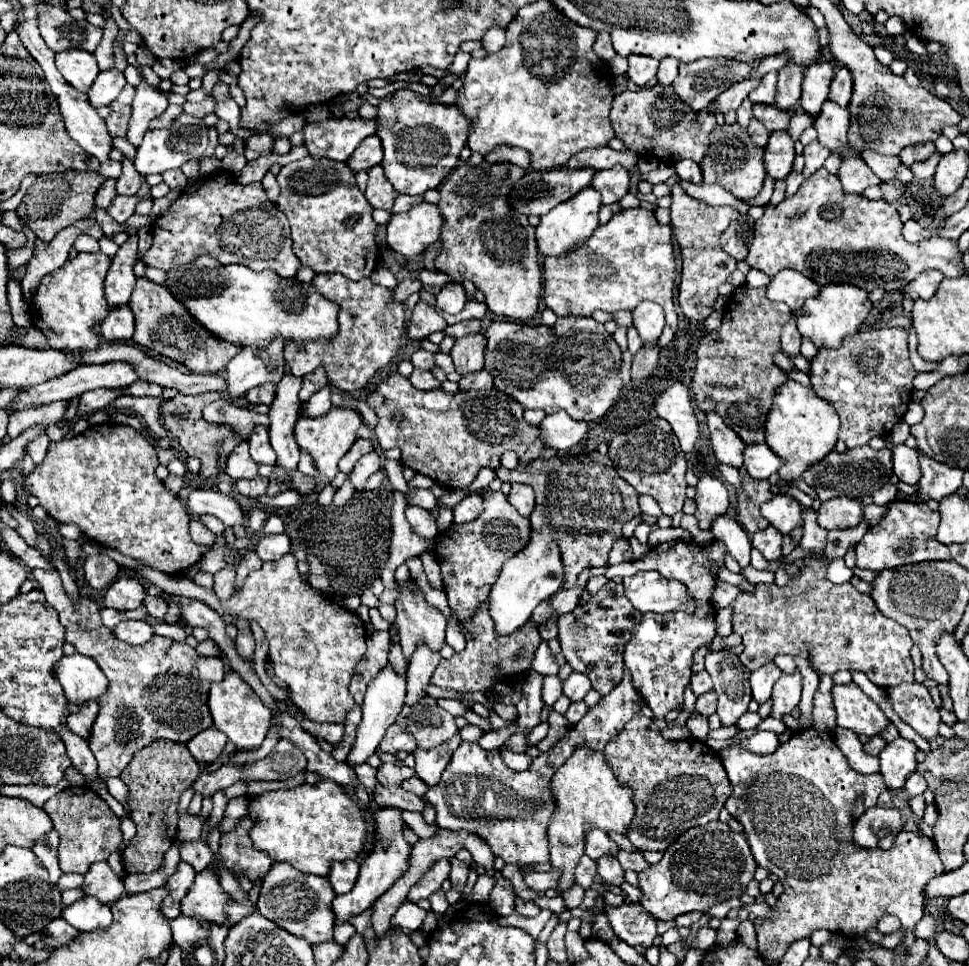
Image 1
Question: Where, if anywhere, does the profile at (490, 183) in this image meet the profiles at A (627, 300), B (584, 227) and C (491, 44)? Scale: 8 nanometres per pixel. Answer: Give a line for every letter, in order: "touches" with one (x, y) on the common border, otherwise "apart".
A: touches (543, 278)
B: touches (536, 243)
C: apart

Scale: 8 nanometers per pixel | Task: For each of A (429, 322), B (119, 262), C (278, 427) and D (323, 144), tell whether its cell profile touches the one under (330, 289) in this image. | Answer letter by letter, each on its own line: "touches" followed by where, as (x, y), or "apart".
A: touches (406, 323)
B: apart
C: touches (296, 375)
D: apart

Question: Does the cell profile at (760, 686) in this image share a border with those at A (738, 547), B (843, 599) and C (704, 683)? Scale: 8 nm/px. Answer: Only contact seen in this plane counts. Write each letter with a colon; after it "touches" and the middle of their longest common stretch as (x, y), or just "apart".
A: apart
B: touches (761, 665)
C: apart

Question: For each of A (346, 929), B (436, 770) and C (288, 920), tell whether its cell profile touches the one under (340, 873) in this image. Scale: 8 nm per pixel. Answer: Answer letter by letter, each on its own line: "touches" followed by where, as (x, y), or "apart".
A: apart
B: apart
C: touches (331, 885)

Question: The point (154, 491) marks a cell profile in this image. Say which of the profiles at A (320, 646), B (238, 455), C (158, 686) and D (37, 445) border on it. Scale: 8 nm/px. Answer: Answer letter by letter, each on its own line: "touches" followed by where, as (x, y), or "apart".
A: touches (165, 573)
B: apart
C: apart
D: touches (45, 454)

